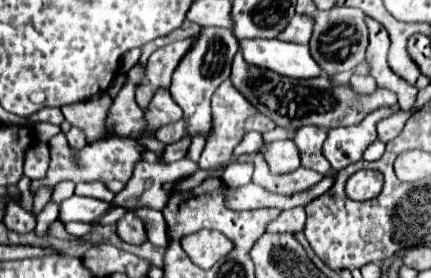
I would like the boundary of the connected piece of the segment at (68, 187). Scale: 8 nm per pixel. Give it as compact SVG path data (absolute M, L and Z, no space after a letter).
M70 180L59 182L54 187L53 195L50 200L59 205L62 201L74 194L75 186L75 183Z

